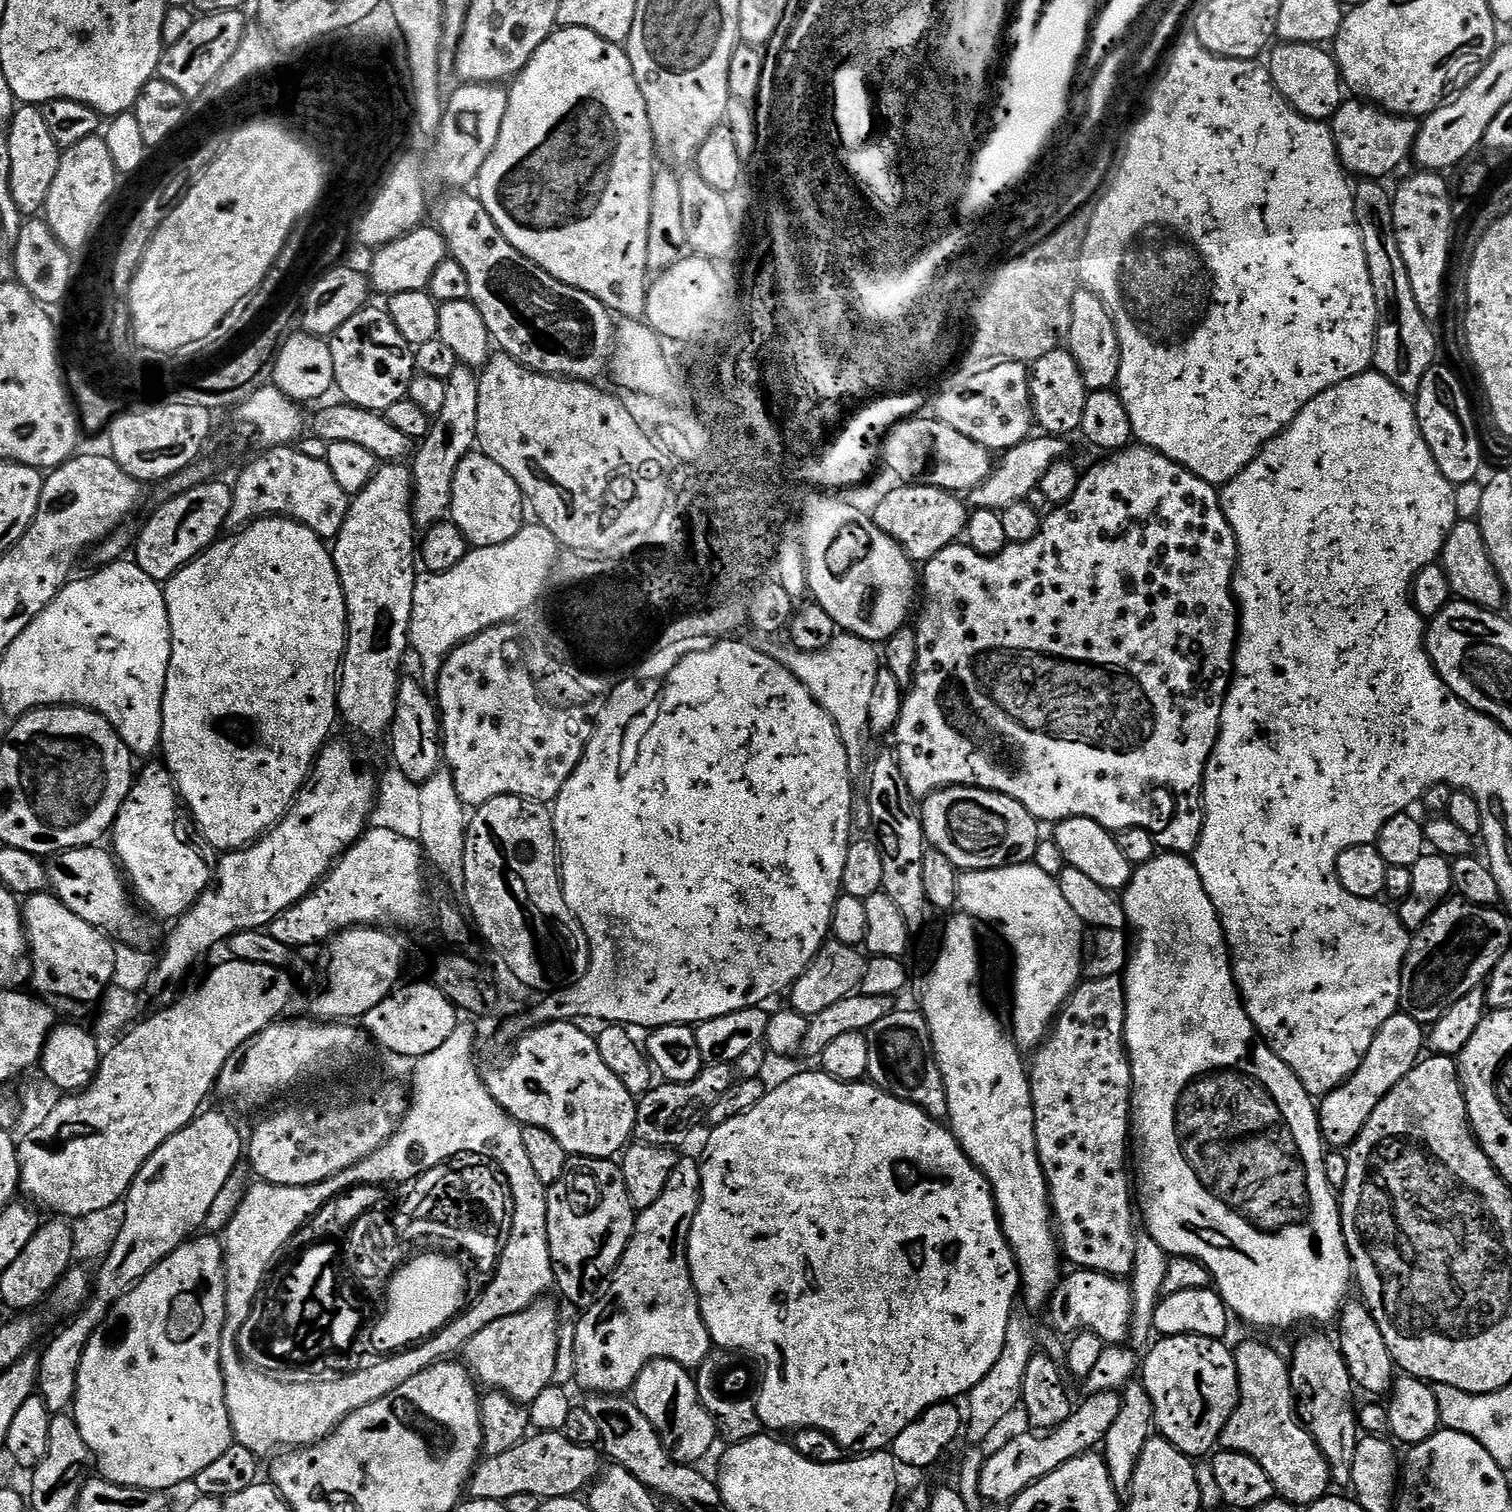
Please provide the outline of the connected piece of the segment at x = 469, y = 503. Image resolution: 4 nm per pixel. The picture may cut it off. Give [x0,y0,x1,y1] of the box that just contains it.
[451,450,526,548]

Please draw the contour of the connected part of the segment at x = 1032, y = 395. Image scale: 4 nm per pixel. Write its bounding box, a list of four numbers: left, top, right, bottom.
[1028,346,1088,438]

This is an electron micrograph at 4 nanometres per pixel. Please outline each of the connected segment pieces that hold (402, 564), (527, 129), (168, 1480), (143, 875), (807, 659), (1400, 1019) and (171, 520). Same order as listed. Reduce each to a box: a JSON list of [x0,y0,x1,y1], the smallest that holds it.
[[331,463,418,740],[478,28,658,320],[74,1234,234,1493],[110,762,214,922],[774,631,882,774],[1319,1010,1425,1150],[134,483,232,582]]

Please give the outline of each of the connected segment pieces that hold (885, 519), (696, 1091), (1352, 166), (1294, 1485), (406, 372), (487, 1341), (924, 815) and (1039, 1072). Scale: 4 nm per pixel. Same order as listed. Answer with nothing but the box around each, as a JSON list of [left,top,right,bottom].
[[872,485,967,564],[635,1064,738,1149],[1330,98,1420,182],[1219,1340,1330,1506],[330,307,418,413],[462,1303,560,1406],[919,786,1041,872],[1030,976,1138,1278]]

